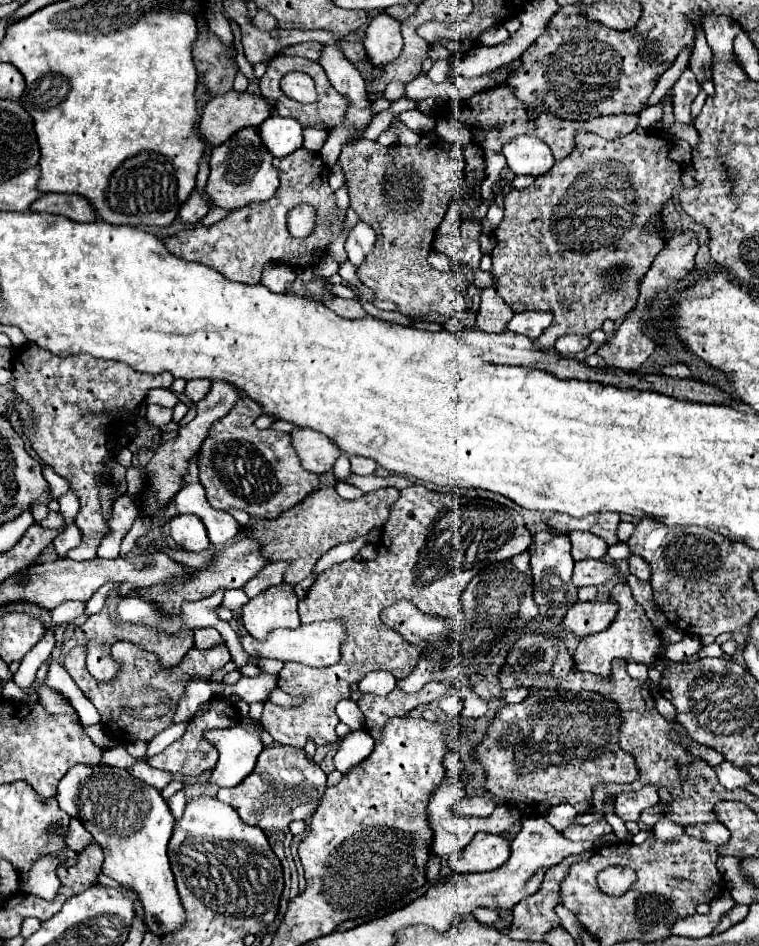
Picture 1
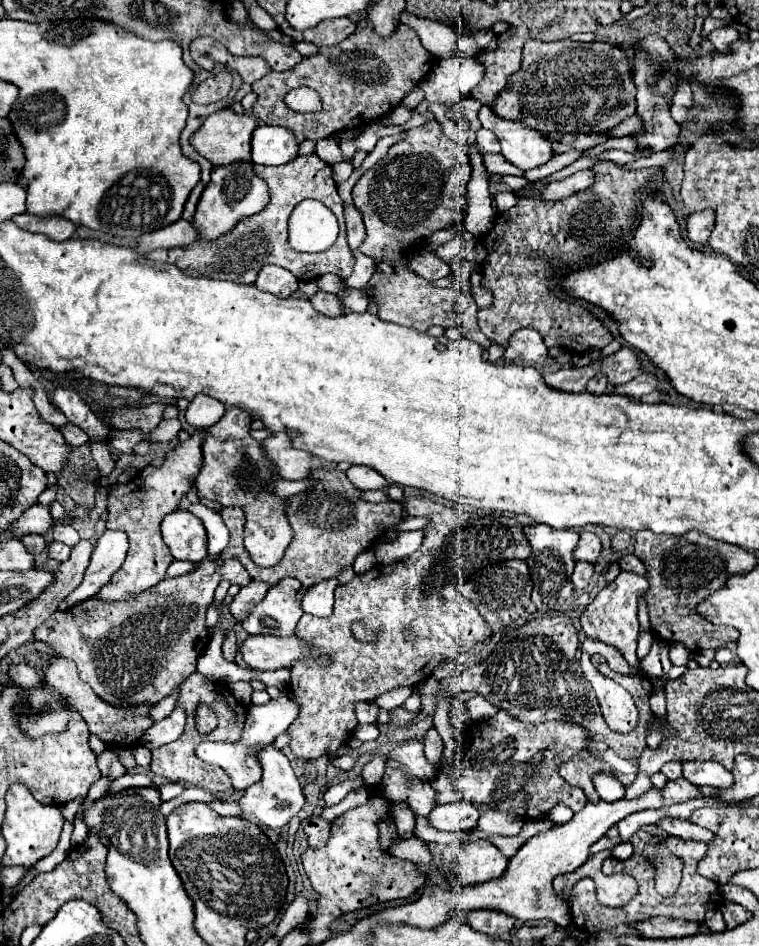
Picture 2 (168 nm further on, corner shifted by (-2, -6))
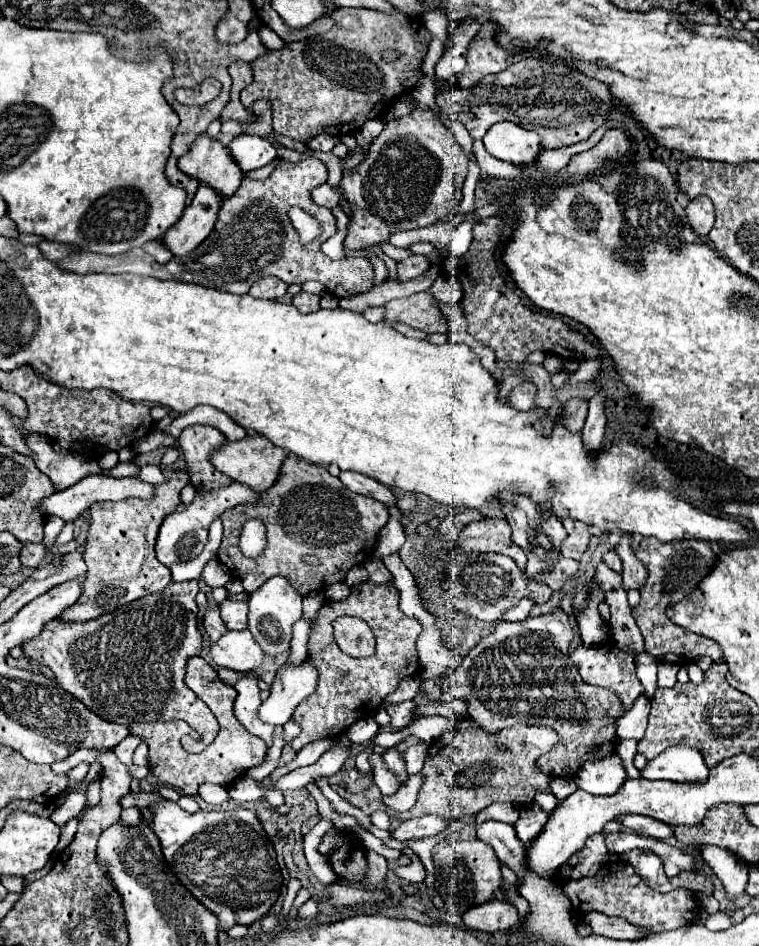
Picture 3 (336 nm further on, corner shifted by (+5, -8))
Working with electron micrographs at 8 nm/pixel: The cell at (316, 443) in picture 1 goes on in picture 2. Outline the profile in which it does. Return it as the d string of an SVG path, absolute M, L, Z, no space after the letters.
M284 432L272 434L270 438L262 440L260 444L280 478L284 478L284 480L308 478L310 468L312 468L312 456L302 454L302 450L292 448L292 444L288 442L288 434L284 434Z

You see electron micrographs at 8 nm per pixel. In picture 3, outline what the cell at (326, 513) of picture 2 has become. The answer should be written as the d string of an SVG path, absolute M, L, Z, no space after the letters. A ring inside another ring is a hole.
M289 456L283 462L279 480L263 494L263 500L259 504L255 504L255 506L239 504L231 510L225 510L219 518L223 520L225 532L223 532L223 542L221 542L217 556L241 580L247 594L255 592L261 584L265 584L273 576L283 576L293 584L293 588L299 594L309 594L309 592L321 592L323 586L331 586L333 582L345 580L345 574L357 564L357 554L359 554L359 564L371 556L375 542L377 542L377 534L389 520L389 508L377 500L349 492L347 488L343 488L339 478L335 478L327 472L325 466L309 464L305 460ZM249 518L261 518L267 526L267 548L257 560L249 560L245 556L241 556L241 552L237 548L237 542L239 542L237 538L241 534L241 528L243 528L245 520L249 520ZM307 554L319 558L319 564L307 564L303 560L303 556L307 556Z

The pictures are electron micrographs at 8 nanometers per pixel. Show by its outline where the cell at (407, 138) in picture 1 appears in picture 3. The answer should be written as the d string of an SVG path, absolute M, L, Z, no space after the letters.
M277 158L275 162L271 162L263 168L245 172L244 176L247 176L248 178L254 180L265 180L265 178L268 178L270 176L271 172L275 169L275 166L277 166L279 162L281 162L281 158Z

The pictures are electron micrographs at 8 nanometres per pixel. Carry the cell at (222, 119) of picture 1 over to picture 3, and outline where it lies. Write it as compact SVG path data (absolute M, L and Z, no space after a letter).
M205 132L197 136L193 148L179 158L179 168L215 188L223 198L233 196L243 178L237 162L229 158L229 148Z

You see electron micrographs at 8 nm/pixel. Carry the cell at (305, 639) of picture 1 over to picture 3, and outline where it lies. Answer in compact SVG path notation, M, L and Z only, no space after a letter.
M247 630L221 636L219 642L211 644L211 656L219 666L235 672L253 672L265 660L265 652L261 652L261 646Z

